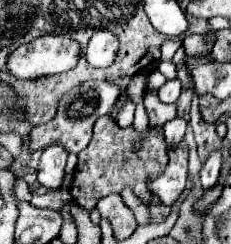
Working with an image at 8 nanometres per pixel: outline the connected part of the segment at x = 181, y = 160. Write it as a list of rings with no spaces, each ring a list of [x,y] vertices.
[[[185,141],[179,143],[177,149],[169,149],[169,165],[167,169],[149,183],[151,193],[157,195],[163,205],[173,207],[187,183],[187,145]]]

